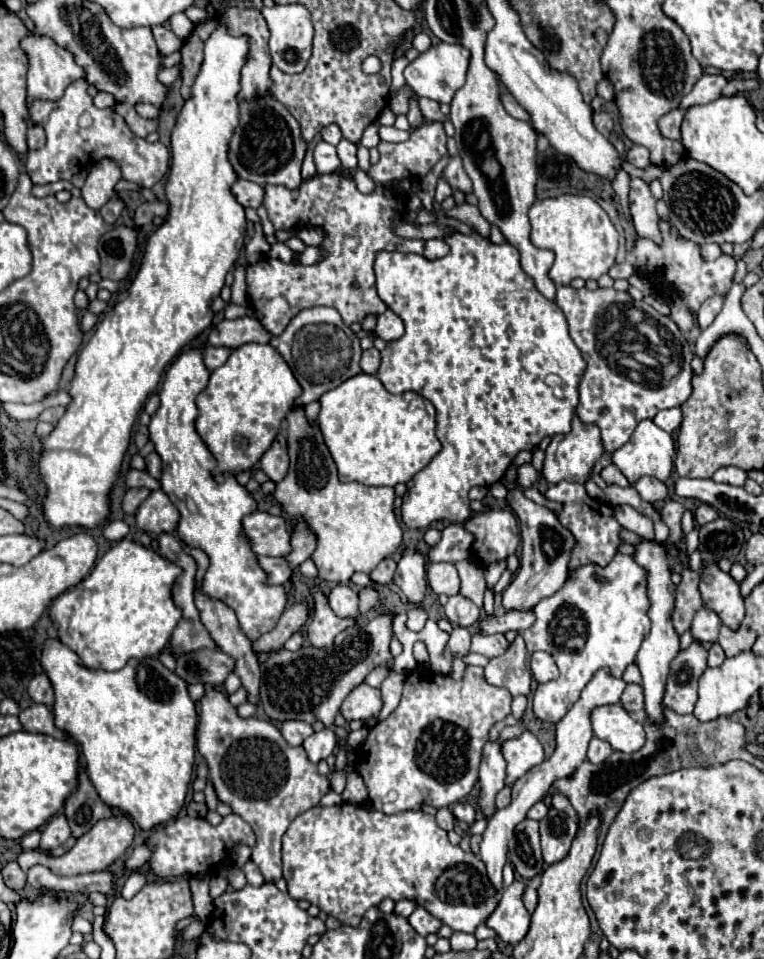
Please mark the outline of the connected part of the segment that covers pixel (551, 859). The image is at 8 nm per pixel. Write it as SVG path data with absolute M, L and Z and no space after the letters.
M554 807L550 809L550 813L540 821L542 857L546 865L558 863L566 857L576 831L578 831L578 823L574 819L570 819L566 813Z

